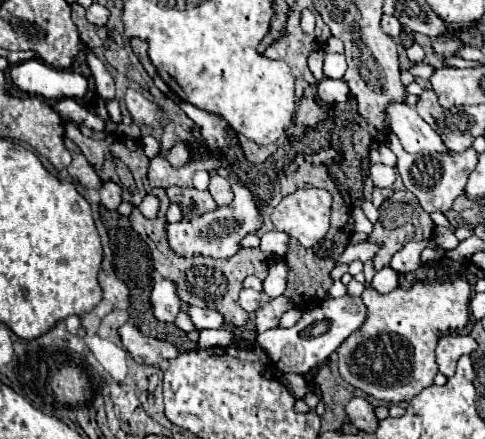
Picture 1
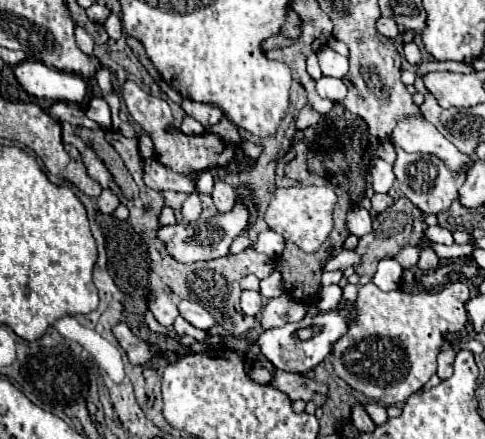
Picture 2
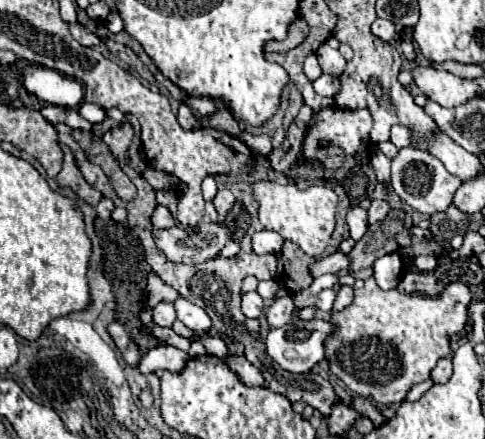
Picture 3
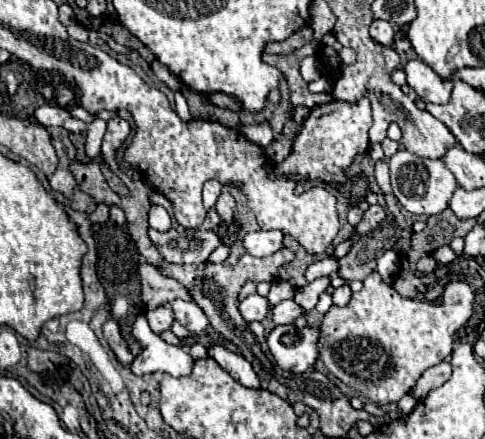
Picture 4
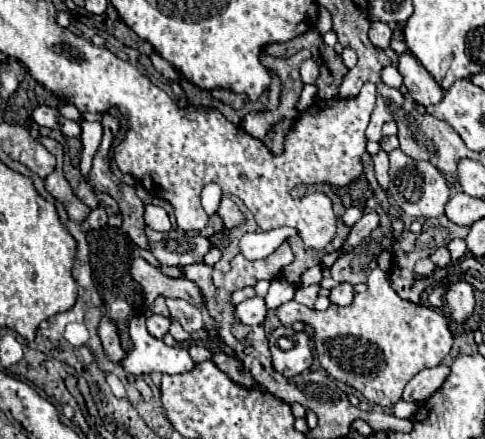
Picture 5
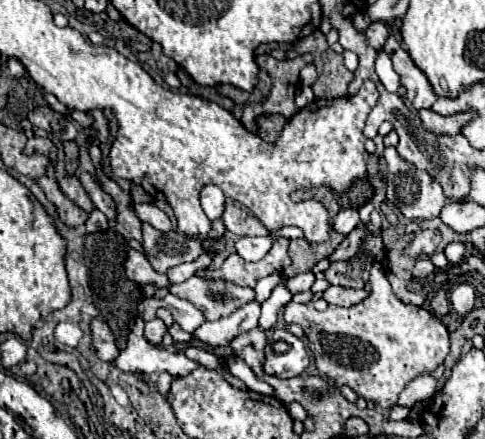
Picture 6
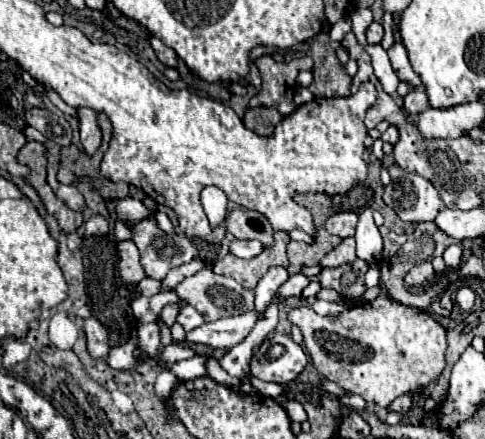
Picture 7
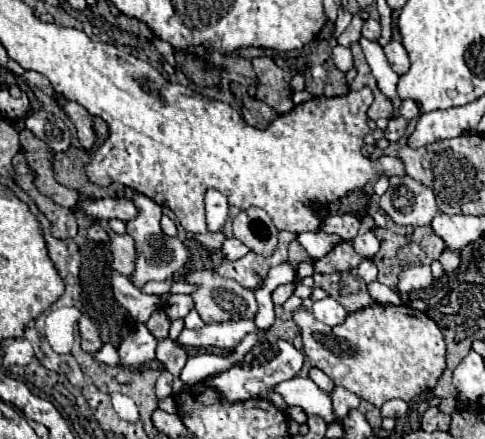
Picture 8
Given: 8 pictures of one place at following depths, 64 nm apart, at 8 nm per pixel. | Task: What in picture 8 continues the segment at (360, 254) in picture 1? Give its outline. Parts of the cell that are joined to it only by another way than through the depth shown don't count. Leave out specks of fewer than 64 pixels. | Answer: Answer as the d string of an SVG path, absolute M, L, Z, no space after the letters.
M294 282L292 284L284 284L284 286L278 286L274 292L272 292L272 302L276 306L282 306L290 296L292 296L292 290L294 290Z

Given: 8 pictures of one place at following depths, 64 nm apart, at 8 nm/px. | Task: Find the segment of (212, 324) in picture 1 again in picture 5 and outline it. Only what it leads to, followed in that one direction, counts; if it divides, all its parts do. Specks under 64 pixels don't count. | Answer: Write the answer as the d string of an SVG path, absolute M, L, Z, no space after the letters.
M166 298L166 306L170 310L172 320L178 320L186 332L192 334L196 330L202 330L204 314L200 312L200 308L196 308L194 304L190 304L186 300L180 300L180 298Z

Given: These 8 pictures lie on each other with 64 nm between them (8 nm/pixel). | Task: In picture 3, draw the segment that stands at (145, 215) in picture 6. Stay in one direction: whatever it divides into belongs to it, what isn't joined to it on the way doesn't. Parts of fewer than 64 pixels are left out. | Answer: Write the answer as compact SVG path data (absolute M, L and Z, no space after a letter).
M156 206L156 210L152 212L152 226L154 228L170 228L170 226L174 226L174 218L172 218L170 210L164 208L164 206Z

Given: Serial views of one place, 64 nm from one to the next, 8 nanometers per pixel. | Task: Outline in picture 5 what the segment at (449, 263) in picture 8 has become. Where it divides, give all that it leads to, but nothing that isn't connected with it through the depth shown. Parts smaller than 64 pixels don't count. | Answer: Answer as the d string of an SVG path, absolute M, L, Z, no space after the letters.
M456 238L456 240L452 240L448 246L446 246L448 250L450 250L450 256L452 256L452 260L460 260L464 254L466 254L466 242L464 240L460 240L460 238Z

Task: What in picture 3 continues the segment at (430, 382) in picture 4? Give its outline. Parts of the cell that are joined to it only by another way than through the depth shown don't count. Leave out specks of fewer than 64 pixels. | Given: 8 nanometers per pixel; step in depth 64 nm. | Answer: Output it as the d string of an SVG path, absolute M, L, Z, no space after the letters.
M450 358L440 360L430 372L430 378L434 380L434 384L444 384L450 380L450 376L452 376L452 360Z

